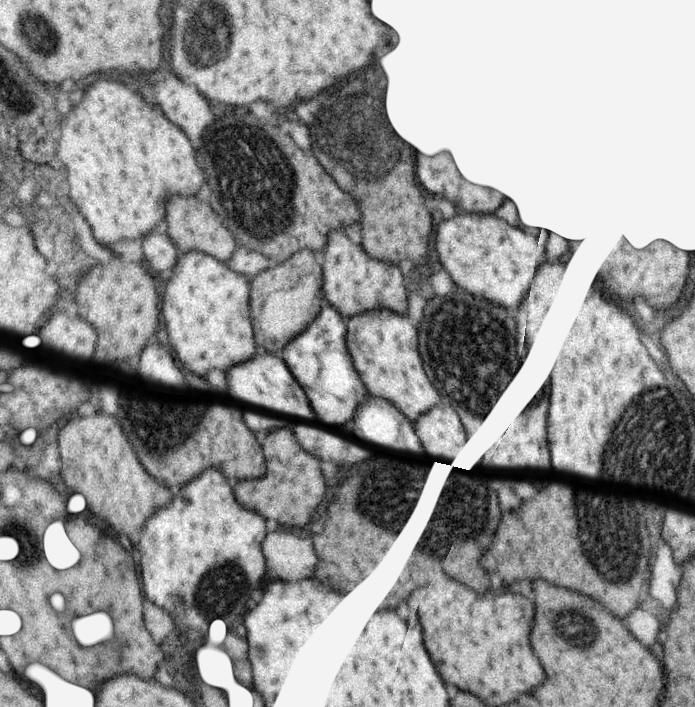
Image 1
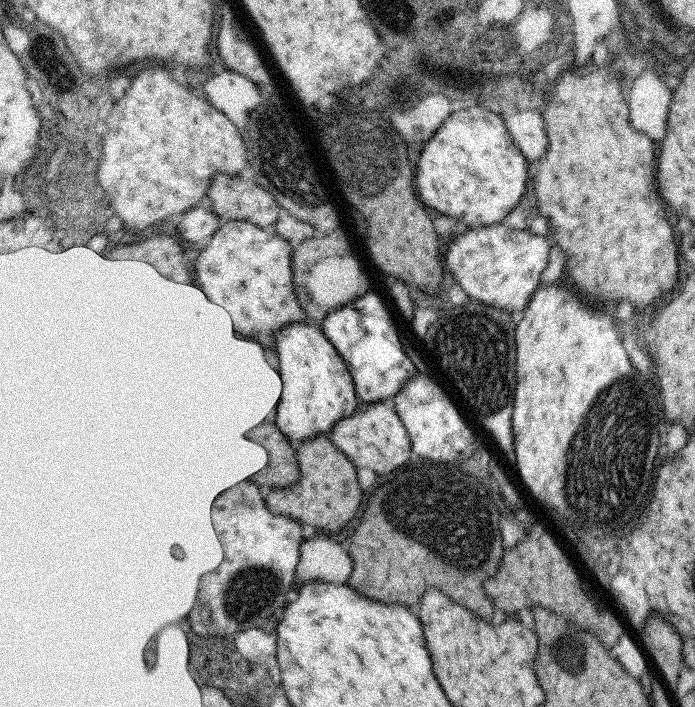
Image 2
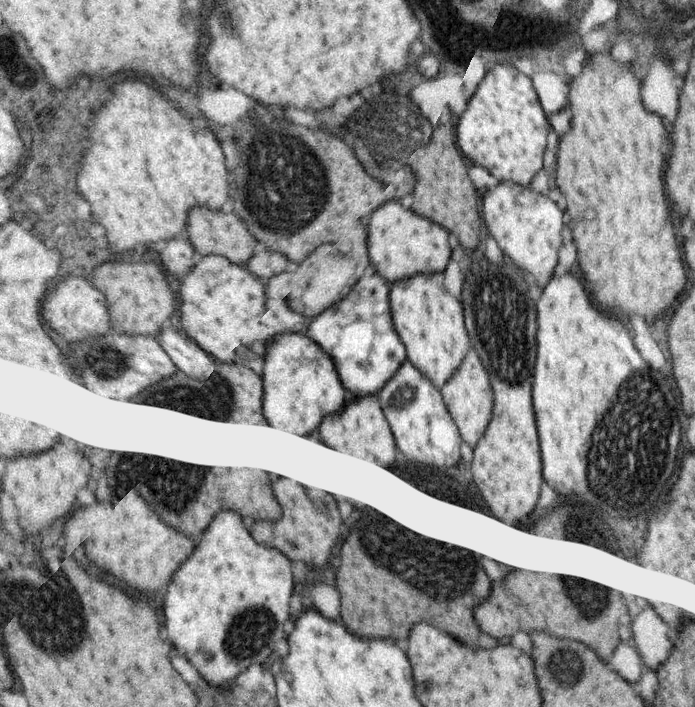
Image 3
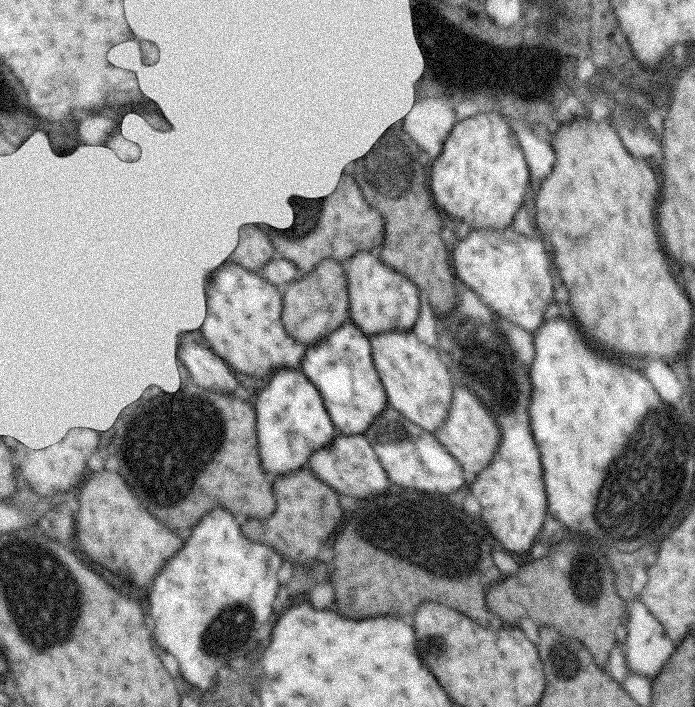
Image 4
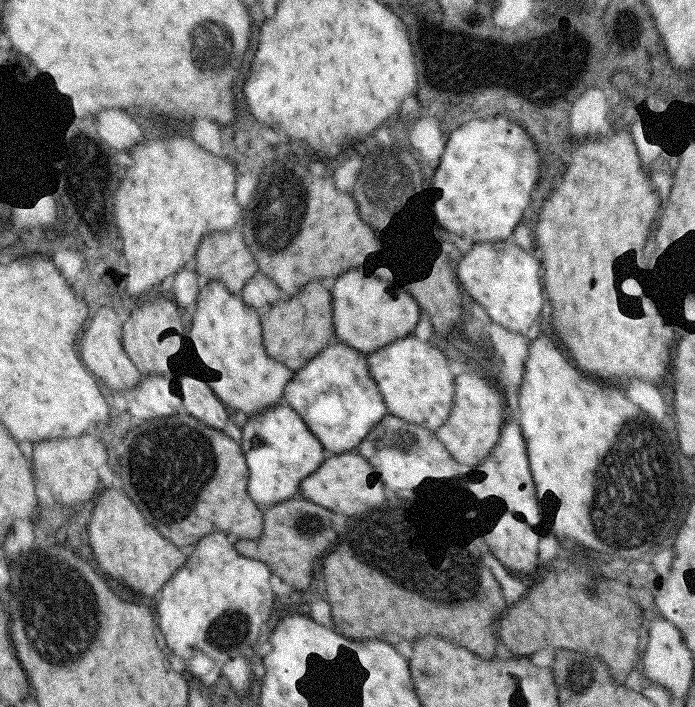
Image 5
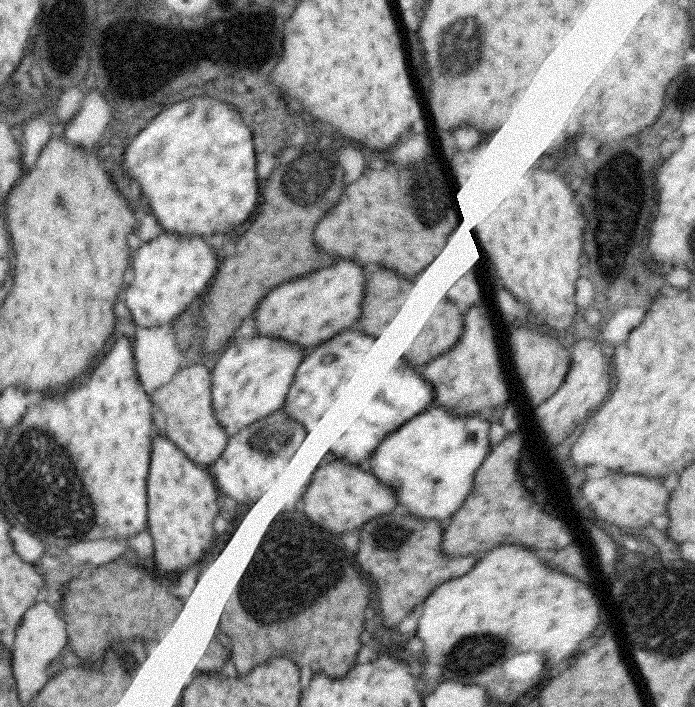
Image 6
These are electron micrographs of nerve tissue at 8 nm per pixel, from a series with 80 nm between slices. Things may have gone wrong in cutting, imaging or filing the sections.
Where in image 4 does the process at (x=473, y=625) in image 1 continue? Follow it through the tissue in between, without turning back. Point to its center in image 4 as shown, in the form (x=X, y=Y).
(x=494, y=673)

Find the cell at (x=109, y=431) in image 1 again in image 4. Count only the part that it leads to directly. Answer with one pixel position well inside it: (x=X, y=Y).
(x=114, y=529)

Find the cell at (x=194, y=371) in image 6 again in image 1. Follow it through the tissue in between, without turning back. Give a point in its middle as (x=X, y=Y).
(x=442, y=432)

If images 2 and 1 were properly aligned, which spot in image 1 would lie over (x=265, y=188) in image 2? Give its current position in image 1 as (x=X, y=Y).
(x=226, y=226)

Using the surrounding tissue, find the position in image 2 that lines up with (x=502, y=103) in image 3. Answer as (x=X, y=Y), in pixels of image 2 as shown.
(x=469, y=153)

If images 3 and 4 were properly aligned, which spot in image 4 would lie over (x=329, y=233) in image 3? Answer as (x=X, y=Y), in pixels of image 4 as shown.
(x=328, y=240)

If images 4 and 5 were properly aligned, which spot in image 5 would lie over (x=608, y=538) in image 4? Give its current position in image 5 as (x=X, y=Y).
(x=610, y=536)

